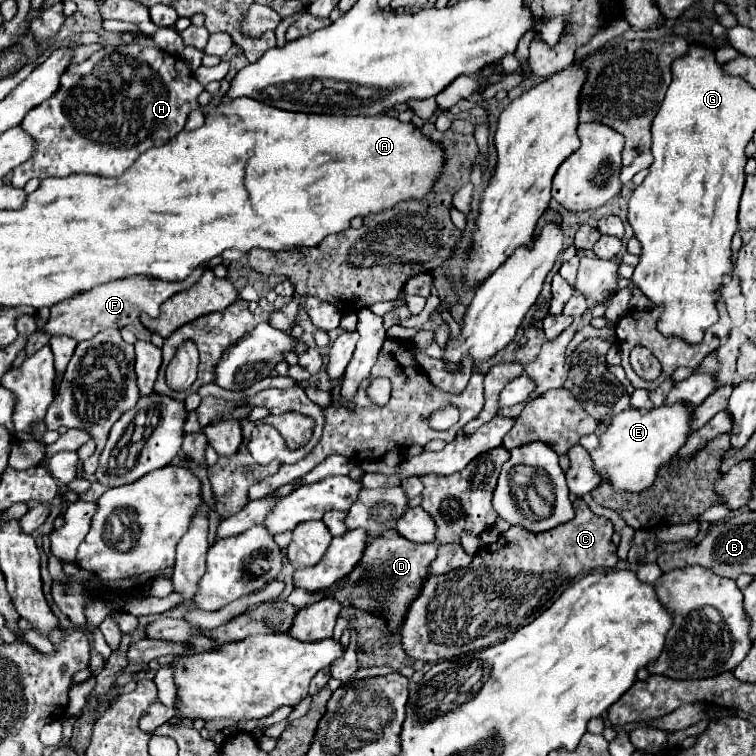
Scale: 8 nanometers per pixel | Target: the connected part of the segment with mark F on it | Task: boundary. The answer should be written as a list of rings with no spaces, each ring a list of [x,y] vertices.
[[[197,268],[183,282],[165,282],[165,280],[157,280],[157,278],[133,276],[133,278],[121,278],[121,280],[113,280],[109,284],[95,286],[93,290],[87,290],[85,294],[75,294],[73,298],[67,298],[65,302],[51,306],[51,316],[49,316],[47,324],[37,332],[43,332],[47,336],[65,334],[65,336],[71,336],[77,342],[81,342],[81,340],[93,338],[97,332],[101,332],[105,328],[123,328],[123,326],[131,324],[135,318],[139,318],[141,312],[147,312],[149,316],[155,318],[155,316],[159,316],[159,306],[169,296],[191,288],[199,276],[201,276],[201,268]]]

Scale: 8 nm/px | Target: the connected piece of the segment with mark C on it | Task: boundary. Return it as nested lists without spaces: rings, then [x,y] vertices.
[[[577,498],[573,506],[575,518],[571,522],[565,522],[553,530],[539,534],[527,534],[521,526],[511,526],[505,534],[499,536],[495,544],[483,546],[473,556],[473,562],[469,566],[451,570],[441,576],[429,576],[423,582],[419,598],[415,598],[409,606],[401,628],[401,642],[405,652],[415,660],[435,662],[441,658],[453,658],[467,652],[475,652],[479,648],[487,648],[495,642],[509,638],[513,632],[527,626],[541,612],[545,612],[565,588],[565,580],[573,580],[581,574],[591,574],[599,568],[613,568],[619,558],[617,546],[611,540],[615,532],[611,520],[595,516],[581,498]]]

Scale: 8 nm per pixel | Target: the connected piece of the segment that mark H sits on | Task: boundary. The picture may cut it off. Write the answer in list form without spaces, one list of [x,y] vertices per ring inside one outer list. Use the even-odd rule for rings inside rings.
[[[107,44],[83,64],[71,64],[67,72],[61,76],[59,90],[49,100],[45,100],[43,104],[27,112],[21,126],[39,142],[39,148],[25,164],[13,170],[11,184],[15,188],[23,188],[31,178],[43,180],[49,176],[69,176],[77,172],[101,174],[101,176],[113,176],[113,178],[121,176],[129,166],[135,164],[135,160],[143,152],[147,152],[153,146],[163,146],[165,142],[169,142],[167,138],[173,138],[185,126],[189,112],[199,108],[197,98],[201,92],[203,92],[203,86],[193,78],[193,72],[179,56],[169,54],[169,66],[167,66],[167,52],[159,50],[157,46]],[[111,72],[119,72],[121,76],[119,84],[117,80],[107,80],[107,74]],[[137,76],[143,80],[143,92],[135,98],[135,90],[129,90],[129,86]]]

